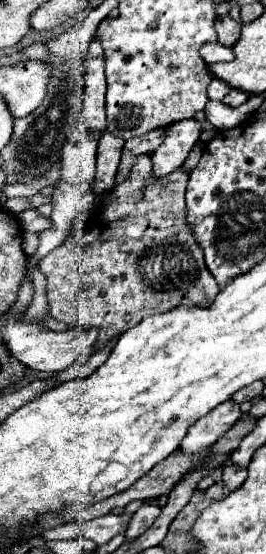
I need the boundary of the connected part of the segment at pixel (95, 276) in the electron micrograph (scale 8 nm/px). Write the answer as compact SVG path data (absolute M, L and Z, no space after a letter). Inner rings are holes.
M140 155L136 165L132 167L130 171L130 177L122 183L122 185L116 185L112 189L112 195L114 199L104 207L102 211L102 223L104 223L104 229L90 229L90 233L86 233L84 237L66 237L66 241L56 247L52 253L48 253L46 257L40 259L40 271L42 275L46 277L46 295L48 295L48 305L50 305L50 315L62 323L66 323L68 327L96 327L96 329L104 329L104 343L98 345L98 349L102 349L104 345L108 345L110 339L114 337L120 337L124 331L128 331L130 327L138 325L142 317L150 315L150 313L166 313L174 307L180 307L180 305L196 305L196 307L208 307L210 303L214 303L216 295L220 293L220 287L216 283L216 279L210 275L210 271L206 269L206 263L204 263L204 255L202 255L202 249L198 247L198 243L194 243L194 235L190 235L190 227L186 227L186 201L184 201L184 193L186 193L186 183L188 183L188 175L178 169L174 171L172 175L168 175L166 179L158 181L150 175L152 171L152 163L150 163L150 157L148 155ZM140 191L144 191L144 199L138 201L136 197L140 195Z

